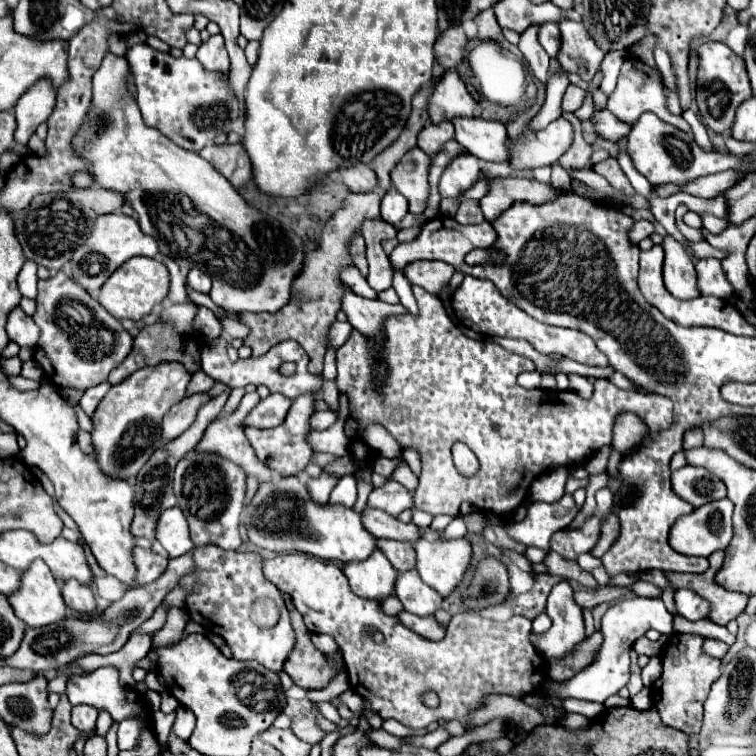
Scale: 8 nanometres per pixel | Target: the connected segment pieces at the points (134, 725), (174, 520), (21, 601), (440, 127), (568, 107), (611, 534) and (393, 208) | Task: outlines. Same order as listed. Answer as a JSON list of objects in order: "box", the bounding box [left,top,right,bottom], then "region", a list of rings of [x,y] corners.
[{"box":[118,719,140,749],"region":[[[126,719],[118,725],[118,749],[130,749],[136,747],[138,737],[140,737],[140,721],[136,719]]]},{"box":[156,507,194,559],"region":[[[180,507],[166,509],[160,515],[158,527],[156,527],[156,539],[168,551],[170,559],[182,557],[194,547],[188,533],[188,521],[184,519],[184,513],[180,511]]]},{"box":[8,559,66,627],"region":[[[40,559],[20,575],[20,587],[8,595],[8,603],[30,627],[44,627],[66,617],[60,585]]]},{"box":[418,121,454,157],"region":[[[444,121],[444,123],[438,123],[438,125],[430,123],[430,125],[426,125],[420,131],[420,135],[418,135],[418,147],[426,155],[434,157],[448,139],[454,139],[454,125],[450,121]]]},{"box":[562,85,586,113],"region":[[[568,85],[566,93],[564,93],[564,99],[562,99],[562,111],[574,113],[576,109],[582,107],[584,99],[586,99],[586,91],[584,89],[580,89],[576,85]]]},{"box":[590,515,618,557],"region":[[[608,515],[604,521],[602,521],[602,533],[600,533],[600,539],[596,543],[596,549],[590,551],[592,557],[602,557],[610,547],[612,547],[612,541],[616,541],[618,537],[618,519]]]},{"box":[380,187,408,225],"region":[[[390,187],[386,191],[386,195],[380,201],[380,215],[384,221],[396,225],[400,223],[400,219],[408,213],[408,203],[404,199],[404,195],[400,195],[394,187]]]}]

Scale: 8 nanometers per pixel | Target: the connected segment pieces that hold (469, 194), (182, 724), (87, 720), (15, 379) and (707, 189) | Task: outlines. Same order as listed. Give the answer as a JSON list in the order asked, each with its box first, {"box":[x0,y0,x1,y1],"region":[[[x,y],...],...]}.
[{"box":[464,177,490,200],"region":[[[484,177],[480,183],[476,183],[474,187],[465,192],[464,197],[480,200],[488,192],[488,181],[490,181],[490,177]]]},{"box":[172,705,196,741],"region":[[[180,705],[180,707],[176,709],[176,721],[174,721],[172,731],[174,731],[174,735],[180,737],[182,741],[188,741],[190,735],[192,735],[192,731],[194,731],[194,723],[196,723],[194,713],[192,713],[190,709],[186,709],[186,707]]]},{"box":[72,705,98,735],"region":[[[88,705],[72,707],[72,725],[78,731],[84,731],[84,733],[92,735],[94,729],[96,729],[96,717],[98,717],[98,711],[88,707]]]},{"box":[8,375,40,391],"region":[[[21,375],[18,376],[8,376],[8,381],[12,387],[18,389],[19,391],[30,391],[37,389],[40,386],[39,382],[26,379]]]},{"box":[682,171,744,199],"region":[[[722,171],[722,173],[714,173],[708,177],[700,177],[688,185],[682,187],[682,191],[694,195],[694,197],[704,197],[704,199],[712,199],[716,195],[722,195],[726,189],[730,189],[732,185],[736,185],[740,179],[744,179],[744,175],[736,173],[736,171]]]}]

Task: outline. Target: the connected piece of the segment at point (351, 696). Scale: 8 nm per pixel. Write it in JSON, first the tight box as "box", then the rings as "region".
{"box":[332,689,362,715],"region":[[[348,689],[348,693],[344,693],[344,695],[338,697],[336,701],[332,701],[332,705],[338,705],[340,701],[346,703],[354,715],[360,715],[360,709],[362,709],[362,697],[360,697],[358,693],[354,693],[352,689]]]}

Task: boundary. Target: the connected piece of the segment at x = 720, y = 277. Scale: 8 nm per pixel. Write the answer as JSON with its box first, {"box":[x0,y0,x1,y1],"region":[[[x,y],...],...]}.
{"box":[696,259,734,299],"region":[[[700,259],[696,263],[696,271],[702,295],[714,295],[718,299],[730,299],[734,295],[734,289],[718,259]]]}

